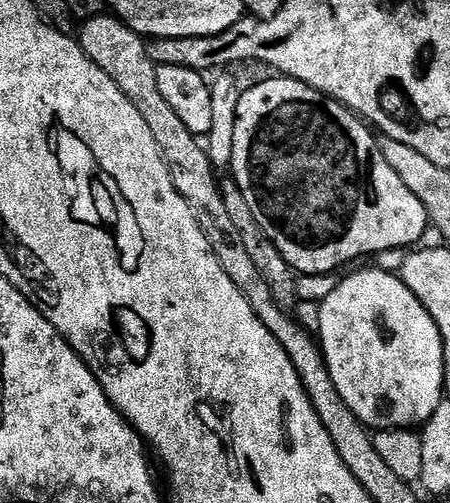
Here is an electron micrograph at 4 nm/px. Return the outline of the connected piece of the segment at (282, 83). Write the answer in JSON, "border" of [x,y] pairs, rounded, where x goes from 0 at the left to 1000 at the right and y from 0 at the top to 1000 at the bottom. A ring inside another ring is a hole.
{"border":[[[600,151],[593,163],[573,163],[567,171],[544,173],[533,191],[533,207],[524,215],[524,270],[516,270],[516,322],[507,338],[520,356],[520,364],[542,382],[542,400],[551,414],[560,414],[560,429],[569,429],[569,445],[587,453],[596,477],[613,485],[622,509],[640,517],[640,525],[664,547],[680,545],[740,545],[758,539],[758,529],[767,521],[787,521],[793,513],[804,513],[811,505],[833,509],[858,495],[911,493],[944,469],[951,459],[951,435],[942,406],[907,382],[898,358],[871,342],[871,332],[840,290],[840,274],[827,264],[824,252],[807,237],[798,235],[784,219],[749,203],[744,195],[733,195],[724,187],[713,187],[702,175],[684,167],[658,161],[656,155],[633,151]]]}

